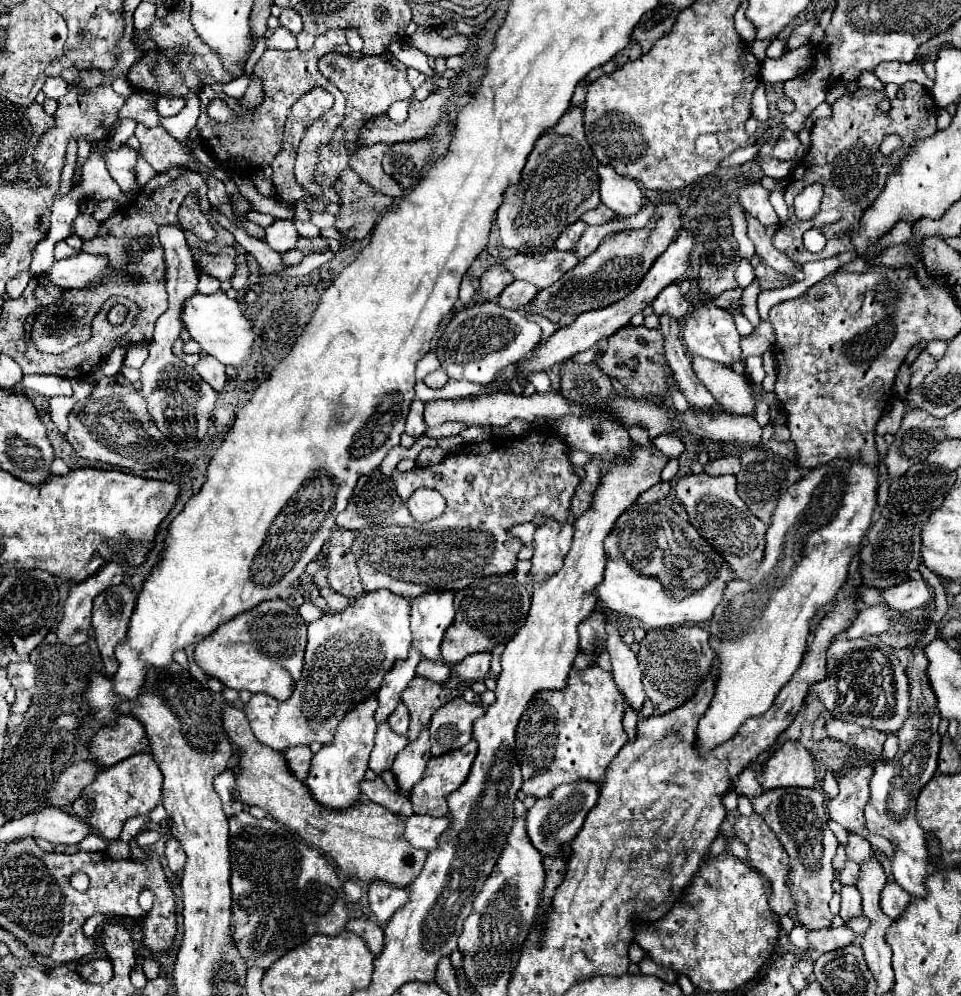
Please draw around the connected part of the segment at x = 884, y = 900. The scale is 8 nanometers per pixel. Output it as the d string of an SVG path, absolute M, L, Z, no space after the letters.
M888 883L888 885L882 889L880 907L882 907L882 911L884 911L892 921L896 921L896 919L904 913L904 909L908 907L910 899L912 899L912 897L910 897L902 887L898 887L898 883Z

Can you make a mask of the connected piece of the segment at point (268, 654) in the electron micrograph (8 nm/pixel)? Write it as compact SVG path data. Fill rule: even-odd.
M276 599L276 601L264 601L258 607L246 611L246 613L240 613L238 617L220 625L212 635L208 635L204 641L200 641L196 645L194 663L208 677L222 681L230 689L236 689L236 691L246 689L250 693L268 693L278 701L286 701L292 695L294 683L300 679L304 647L306 647L306 623L304 623L304 619L286 601Z

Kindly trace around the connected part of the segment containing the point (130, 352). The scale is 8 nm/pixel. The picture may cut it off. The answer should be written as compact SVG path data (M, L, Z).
M145 344L129 346L130 349L127 349L123 365L126 367L140 369L149 354L149 349L147 347L148 346Z

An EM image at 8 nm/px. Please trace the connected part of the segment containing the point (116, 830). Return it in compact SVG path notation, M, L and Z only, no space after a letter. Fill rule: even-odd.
M150 753L132 755L104 771L98 773L96 781L88 785L80 797L72 803L74 815L90 823L100 837L106 841L116 841L122 833L122 825L126 819L136 815L148 815L162 801L162 773L154 763Z

